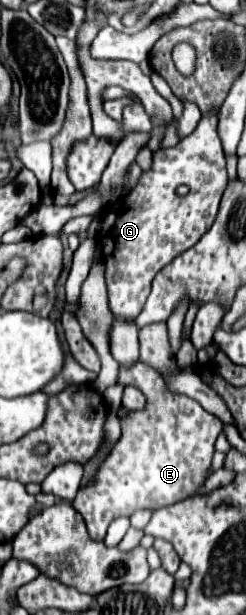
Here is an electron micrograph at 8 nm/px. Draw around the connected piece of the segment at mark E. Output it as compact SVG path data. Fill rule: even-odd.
M137 361L130 368L120 368L118 383L120 384L143 384L143 390L150 390L150 399L146 409L136 411L134 415L126 417L122 421L122 437L110 451L110 455L104 459L100 469L94 475L94 481L80 487L76 501L72 503L74 509L84 517L88 533L92 533L92 539L104 539L108 525L124 515L130 517L138 509L160 509L168 507L172 503L178 503L190 495L194 495L204 481L210 475L212 455L214 455L214 443L218 433L222 431L224 423L218 421L216 415L202 409L194 399L170 393L166 389L166 383L162 375L158 374L151 367Z

